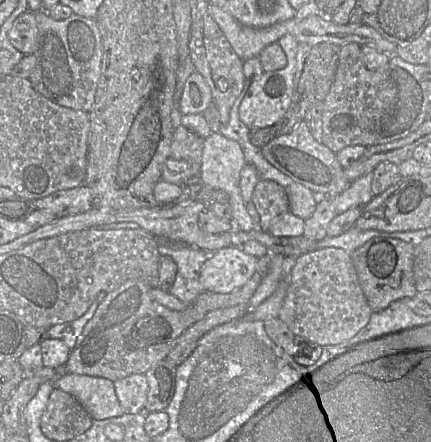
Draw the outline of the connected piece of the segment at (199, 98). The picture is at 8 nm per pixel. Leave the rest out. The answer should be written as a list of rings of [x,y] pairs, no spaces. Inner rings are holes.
[[[195,71],[185,82],[180,98],[181,114],[203,114],[212,103],[213,98],[208,83],[200,73]]]

